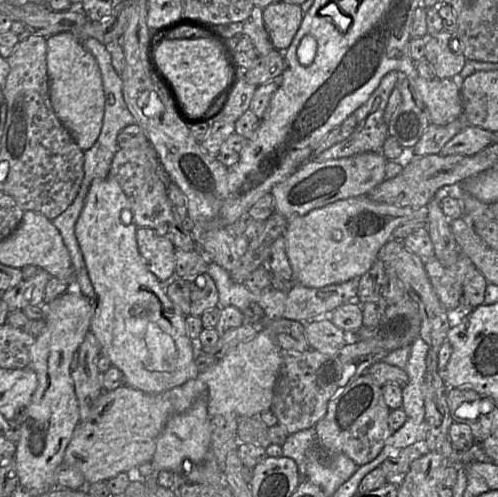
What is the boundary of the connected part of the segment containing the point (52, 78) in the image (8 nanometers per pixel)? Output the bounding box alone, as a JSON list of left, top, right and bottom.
[46,32,105,151]

